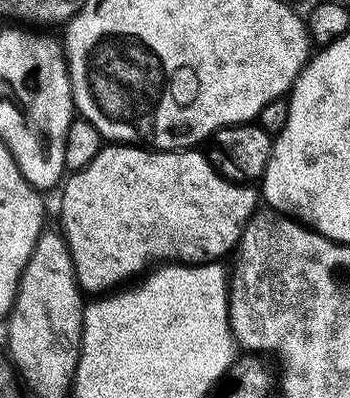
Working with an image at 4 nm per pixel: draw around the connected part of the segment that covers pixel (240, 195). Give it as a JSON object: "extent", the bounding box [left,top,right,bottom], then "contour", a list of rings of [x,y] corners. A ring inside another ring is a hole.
{"extent":[60,143,260,297],"contour":[[[114,143],[113,145],[103,146],[102,151],[96,153],[96,158],[92,160],[92,165],[84,165],[84,169],[65,176],[64,182],[60,187],[61,191],[62,224],[60,224],[60,230],[62,236],[66,239],[68,249],[72,253],[72,261],[76,269],[79,287],[82,288],[83,292],[89,293],[94,297],[101,296],[103,293],[113,292],[115,289],[129,284],[135,277],[141,276],[147,269],[153,268],[163,261],[177,261],[182,265],[193,265],[196,263],[212,263],[225,260],[225,255],[228,254],[227,256],[229,256],[237,248],[240,237],[246,228],[247,221],[253,217],[255,211],[259,210],[260,207],[260,195],[253,186],[233,183],[225,179],[207,161],[205,154],[201,150],[160,151],[157,149],[147,149],[141,145],[127,145],[125,143]]]}

